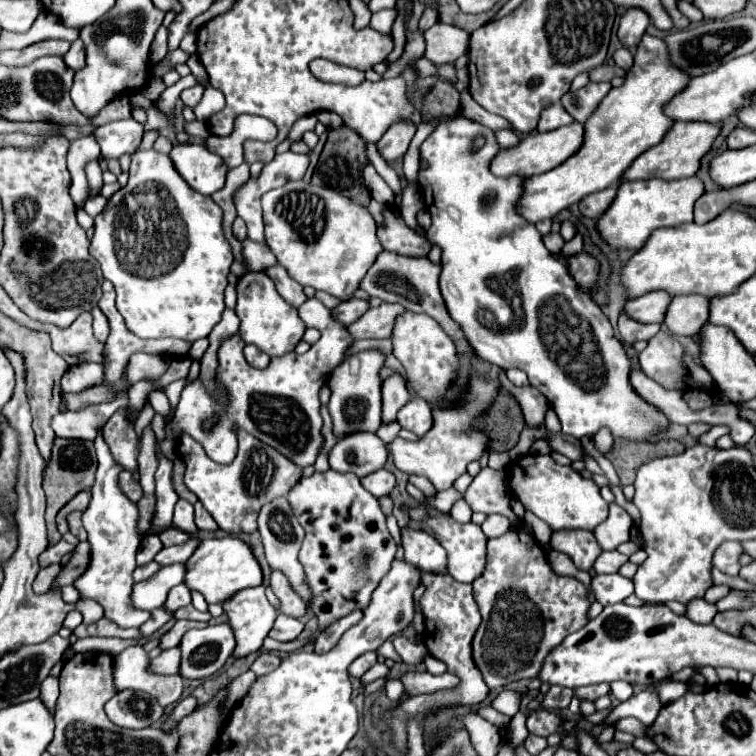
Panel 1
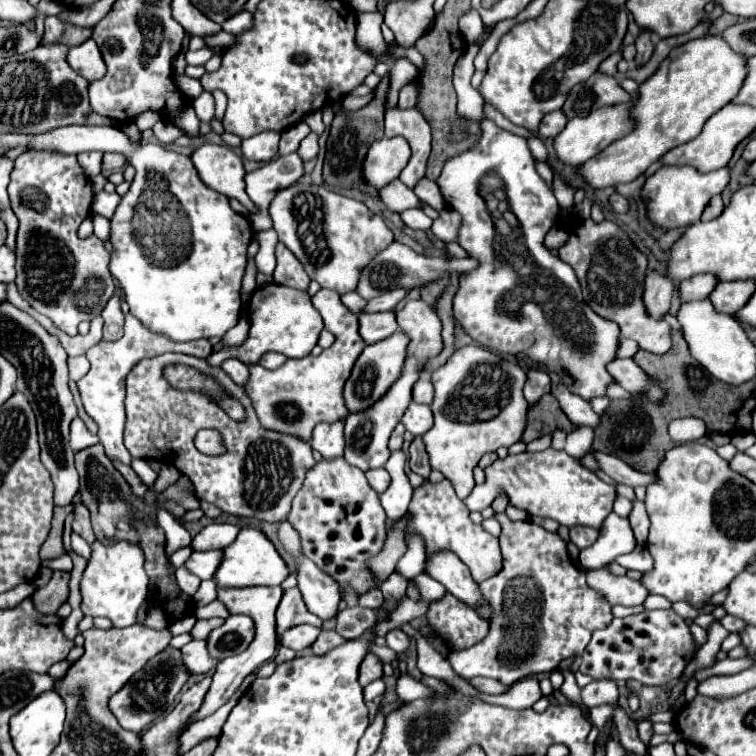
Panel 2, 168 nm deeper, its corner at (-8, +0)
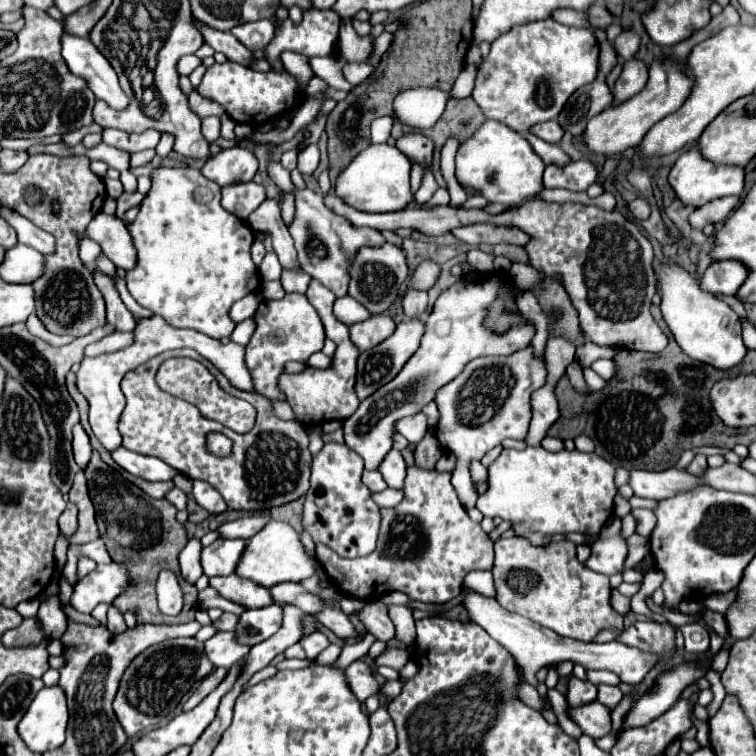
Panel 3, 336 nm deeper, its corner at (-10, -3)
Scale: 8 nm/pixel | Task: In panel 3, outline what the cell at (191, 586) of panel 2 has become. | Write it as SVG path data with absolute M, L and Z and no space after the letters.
M191 538L189 544L187 544L187 546L181 550L181 554L179 554L181 576L183 576L183 580L187 580L189 584L195 584L195 582L203 576L199 556L201 556L201 542L195 540L195 538Z

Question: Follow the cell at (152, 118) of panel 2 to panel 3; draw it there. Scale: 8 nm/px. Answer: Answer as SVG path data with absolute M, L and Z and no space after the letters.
M115 128L103 130L103 142L127 152L139 152L145 148L155 148L161 134L128 134Z

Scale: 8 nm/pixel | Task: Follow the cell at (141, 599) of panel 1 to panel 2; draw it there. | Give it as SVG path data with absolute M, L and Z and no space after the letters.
M209 549L209 551L193 551L185 567L195 573L199 579L213 579L217 565L221 565L223 551L221 549Z

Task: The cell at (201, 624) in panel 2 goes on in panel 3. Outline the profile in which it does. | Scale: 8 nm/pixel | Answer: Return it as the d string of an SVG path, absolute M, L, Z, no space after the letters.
M223 614L219 620L213 622L213 626L217 628L217 632L231 632L237 624L237 616L235 614Z

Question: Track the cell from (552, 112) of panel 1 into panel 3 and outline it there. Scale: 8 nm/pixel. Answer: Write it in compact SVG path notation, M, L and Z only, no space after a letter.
M557 120L535 124L535 126L531 126L529 132L533 132L535 136L539 136L541 140L545 140L545 142L549 142L549 144L557 144L557 142L563 138L563 128L559 126Z

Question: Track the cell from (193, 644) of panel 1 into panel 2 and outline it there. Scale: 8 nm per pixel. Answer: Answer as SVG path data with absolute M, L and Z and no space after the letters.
M231 615L221 627L209 635L209 653L215 659L225 659L243 653L255 637L255 625L251 617Z

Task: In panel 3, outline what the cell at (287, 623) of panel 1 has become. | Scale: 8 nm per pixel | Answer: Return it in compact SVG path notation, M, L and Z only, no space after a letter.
M311 632L311 634L303 636L303 638L299 640L299 644L301 644L303 650L307 652L307 658L309 658L309 660L315 660L317 654L319 654L323 648L329 646L329 640L327 640L327 636L321 634L321 632Z

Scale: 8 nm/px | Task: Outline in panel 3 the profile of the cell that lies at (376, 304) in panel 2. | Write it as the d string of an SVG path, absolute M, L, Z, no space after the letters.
M423 262L415 270L415 274L411 276L407 288L411 288L411 290L429 290L437 282L439 272L441 272L441 268L435 262Z

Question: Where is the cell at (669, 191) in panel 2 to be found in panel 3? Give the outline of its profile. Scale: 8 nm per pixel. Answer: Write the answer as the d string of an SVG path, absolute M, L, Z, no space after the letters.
M693 144L687 152L683 152L669 172L669 184L673 186L675 196L683 202L683 206L693 206L693 208L699 208L715 198L739 196L743 192L743 178L745 178L745 172L739 166L709 164L709 160L705 160L699 154L697 144Z

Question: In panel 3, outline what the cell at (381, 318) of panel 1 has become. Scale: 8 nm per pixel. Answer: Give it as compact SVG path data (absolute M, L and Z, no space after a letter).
M375 314L375 316L351 326L351 340L363 352L363 350L375 348L379 342L387 340L395 332L395 326L397 324L389 314Z

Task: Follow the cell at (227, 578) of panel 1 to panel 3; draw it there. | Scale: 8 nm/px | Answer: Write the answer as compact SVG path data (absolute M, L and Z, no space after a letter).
M269 522L261 532L247 540L235 574L263 588L273 588L281 582L299 582L303 578L309 578L313 574L313 562L307 558L299 534L287 522Z

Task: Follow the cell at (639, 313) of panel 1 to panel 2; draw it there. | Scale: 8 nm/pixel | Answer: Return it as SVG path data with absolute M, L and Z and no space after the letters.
M699 273L693 275L685 281L681 281L681 293L679 299L681 301L699 301L699 299L707 299L709 293L717 287L717 277L713 277L713 273Z

